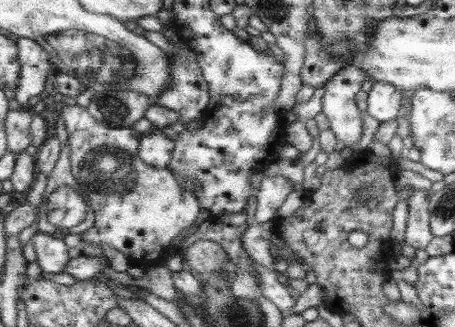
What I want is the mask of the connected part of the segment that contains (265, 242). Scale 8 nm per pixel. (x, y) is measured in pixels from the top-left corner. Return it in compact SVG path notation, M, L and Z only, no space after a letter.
M272 219L263 224L248 226L242 239L245 251L254 263L271 271L275 271L276 266L276 257L270 251L271 228L277 221L278 219Z

